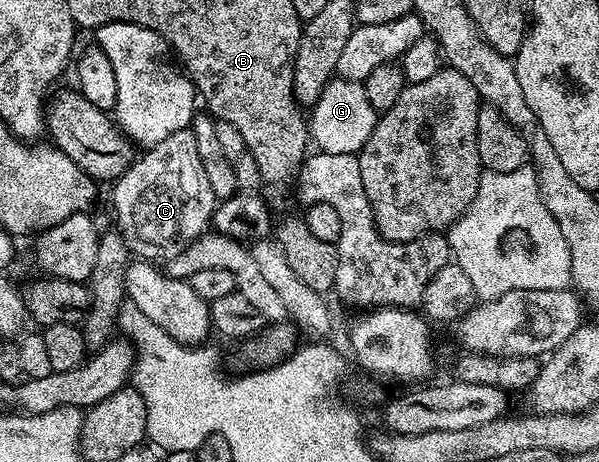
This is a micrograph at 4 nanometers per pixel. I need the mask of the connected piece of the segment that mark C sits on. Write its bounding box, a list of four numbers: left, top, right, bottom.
[112,129,218,261]

